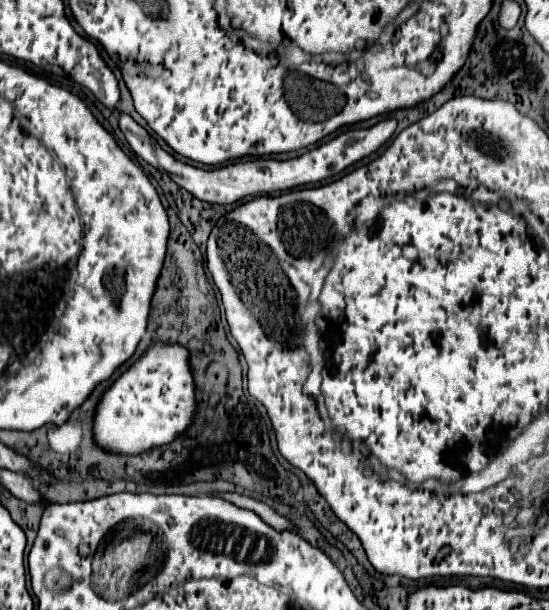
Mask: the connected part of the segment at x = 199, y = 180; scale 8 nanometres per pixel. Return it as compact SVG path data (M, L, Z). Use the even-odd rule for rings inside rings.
M121 114L121 132L125 134L127 142L131 144L133 152L137 156L141 156L145 162L149 162L151 166L167 172L171 176L171 180L175 180L175 184L179 184L181 188L185 188L187 192L191 192L195 198L207 202L207 204L233 204L239 202L243 198L253 198L253 196L263 196L263 194L271 194L271 192L281 192L281 190L291 190L297 186L305 186L305 184L317 184L323 182L335 174L341 174L345 168L349 168L351 164L371 156L373 152L377 152L395 132L395 118L385 118L379 124L375 124L373 128L367 130L349 130L329 142L325 142L319 148L313 148L309 152L305 152L299 158L293 160L271 160L271 158L259 158L259 160L249 160L249 162L237 162L237 164L229 164L227 168L213 168L213 170L201 170L189 164L183 164L179 160L175 160L169 152L165 152L163 148L159 148L153 138L147 134L145 128L141 128L129 114Z

